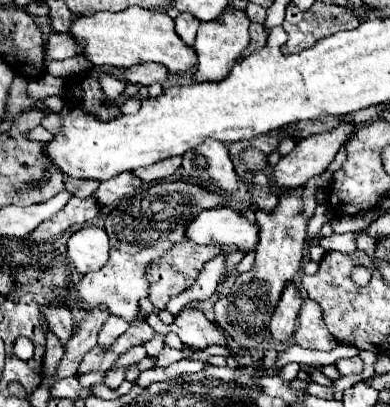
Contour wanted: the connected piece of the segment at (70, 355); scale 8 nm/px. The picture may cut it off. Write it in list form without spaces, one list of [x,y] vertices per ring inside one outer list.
[[[98,307],[98,311],[88,311],[88,315],[84,315],[78,321],[72,339],[66,343],[66,351],[58,363],[56,375],[52,375],[50,381],[72,377],[76,373],[82,357],[96,345],[98,333],[100,333],[100,329],[108,317],[110,315],[106,315],[106,307]]]

